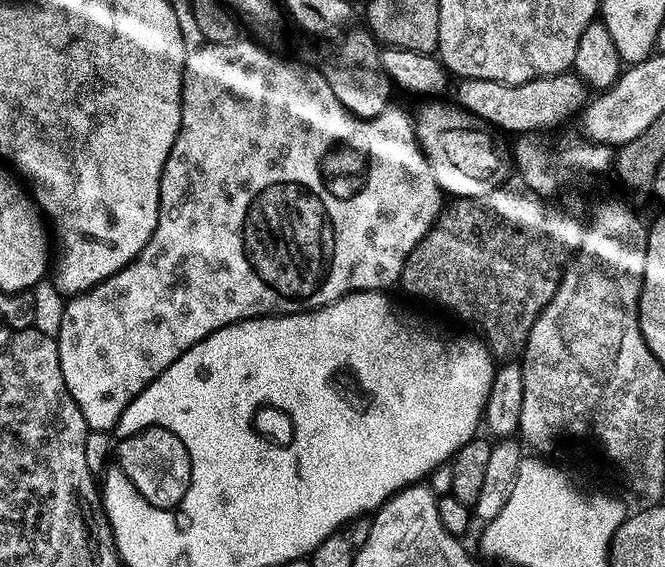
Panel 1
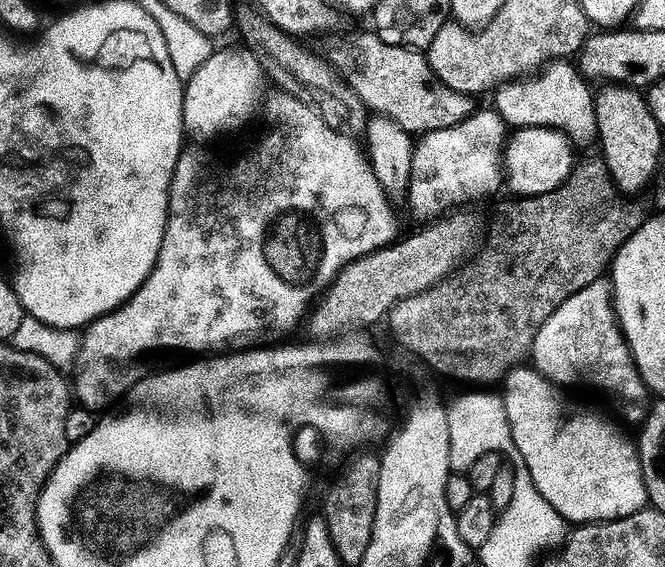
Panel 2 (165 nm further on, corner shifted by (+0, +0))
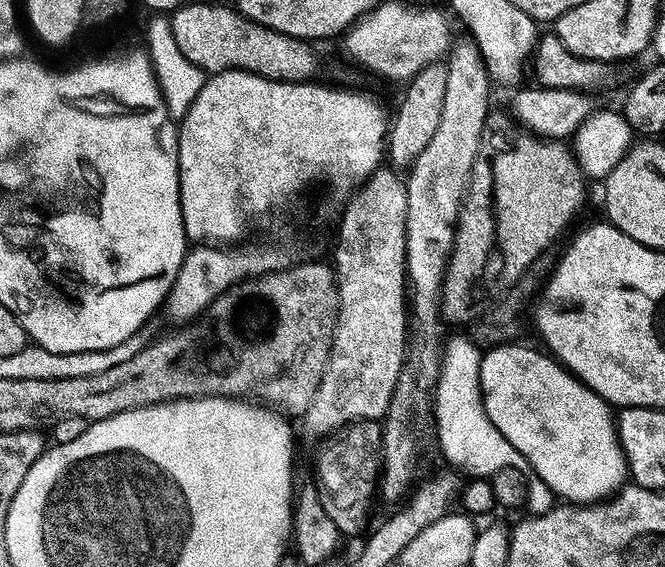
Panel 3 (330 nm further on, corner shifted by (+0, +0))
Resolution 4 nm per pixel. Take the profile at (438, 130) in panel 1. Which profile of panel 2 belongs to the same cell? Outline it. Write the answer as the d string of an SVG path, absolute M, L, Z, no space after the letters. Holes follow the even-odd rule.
M517 127L505 143L502 153L502 176L506 188L508 184L509 190L514 192L512 194L520 198L554 190L573 170L572 149L572 140L555 128Z

